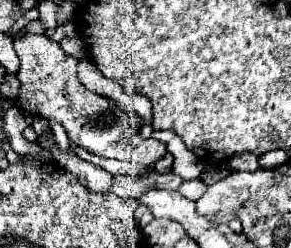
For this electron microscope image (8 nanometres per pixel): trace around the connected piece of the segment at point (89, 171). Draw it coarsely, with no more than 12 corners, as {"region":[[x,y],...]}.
{"region":[[51,132],[37,142],[89,190],[109,192],[111,174],[59,150]]}

